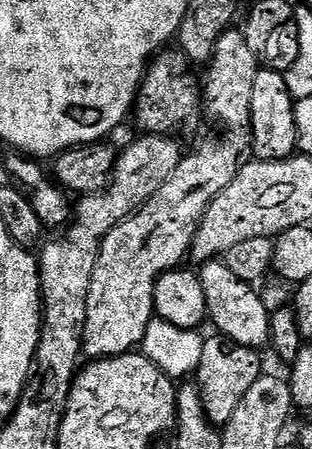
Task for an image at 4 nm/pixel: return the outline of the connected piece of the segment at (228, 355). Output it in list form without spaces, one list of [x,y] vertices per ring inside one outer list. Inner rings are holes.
[[[222,334],[208,335],[203,341],[201,362],[197,369],[197,385],[203,400],[204,412],[215,426],[222,426],[233,418],[241,398],[249,391],[249,386],[257,382],[257,378],[264,371],[263,360],[256,349],[241,346],[237,342],[228,340]]]

